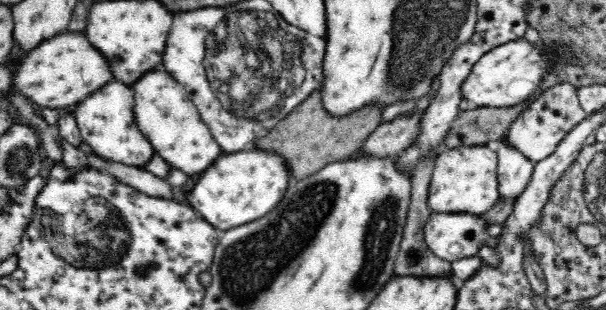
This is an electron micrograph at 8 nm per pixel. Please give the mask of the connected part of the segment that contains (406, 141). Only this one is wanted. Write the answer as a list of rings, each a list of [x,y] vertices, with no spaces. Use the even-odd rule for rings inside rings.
[[[424,111],[400,114],[390,121],[379,124],[376,130],[364,141],[359,154],[373,157],[393,157],[402,150],[414,146],[414,139],[419,133],[419,120]]]

